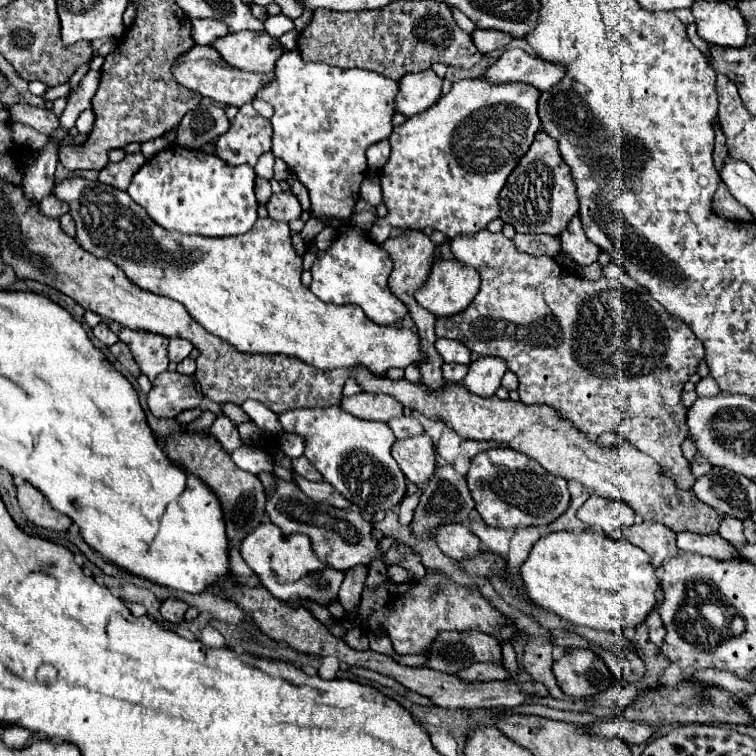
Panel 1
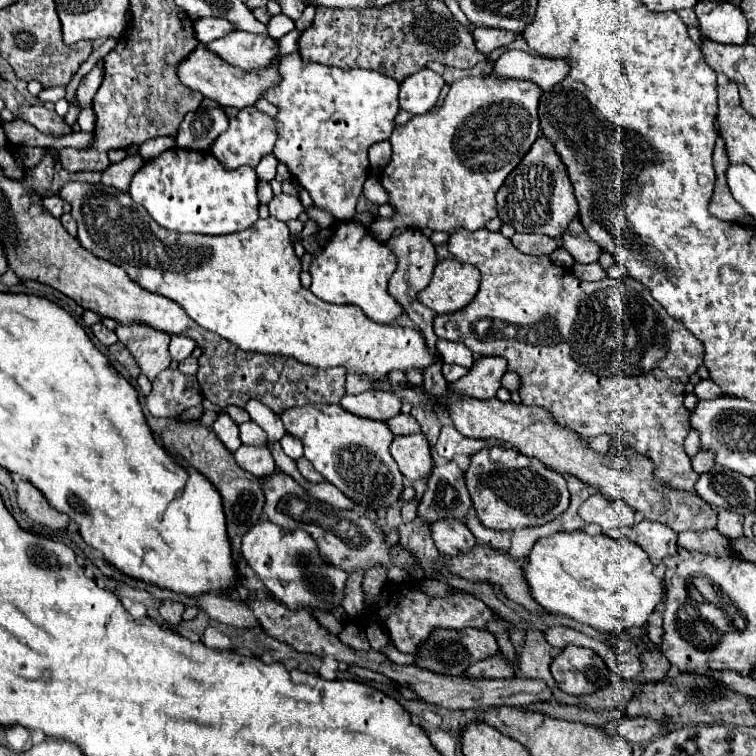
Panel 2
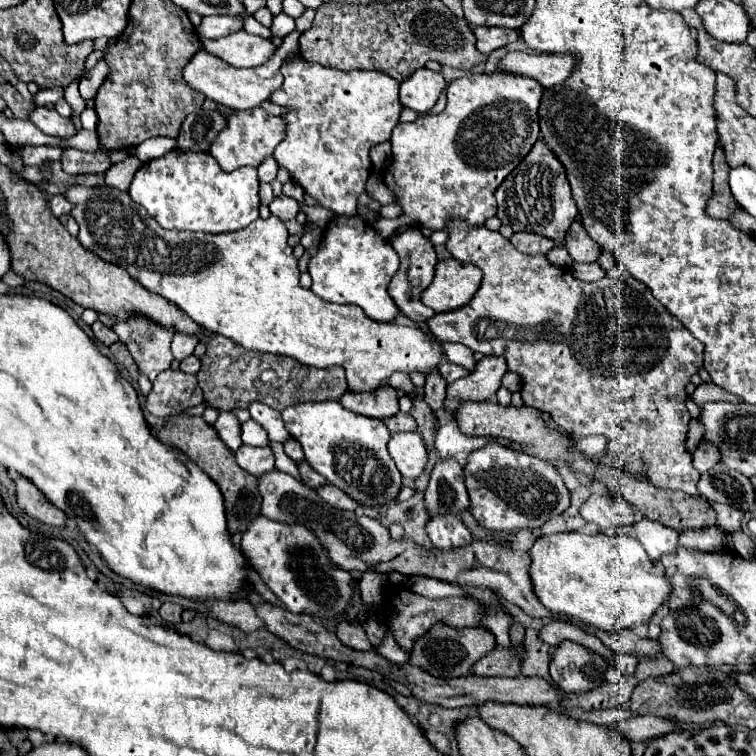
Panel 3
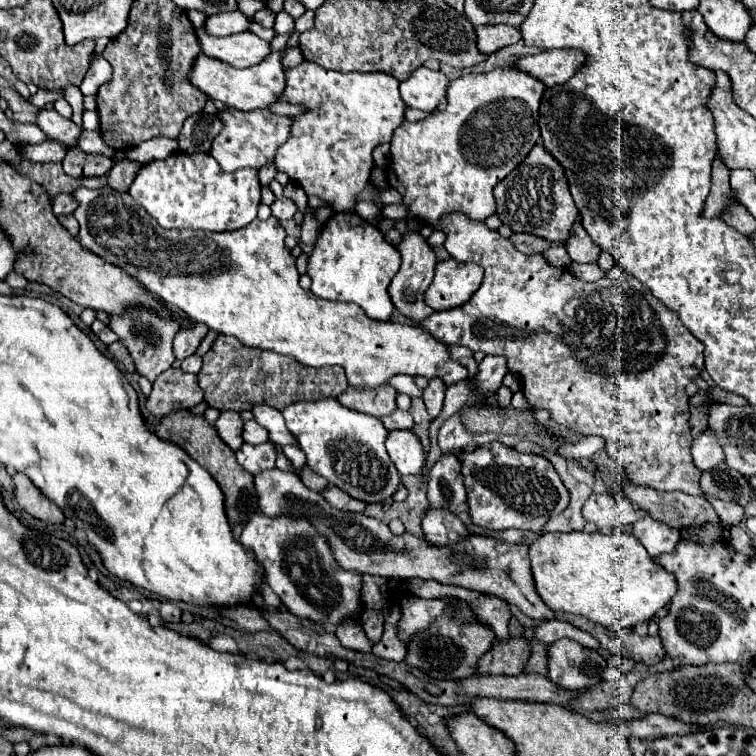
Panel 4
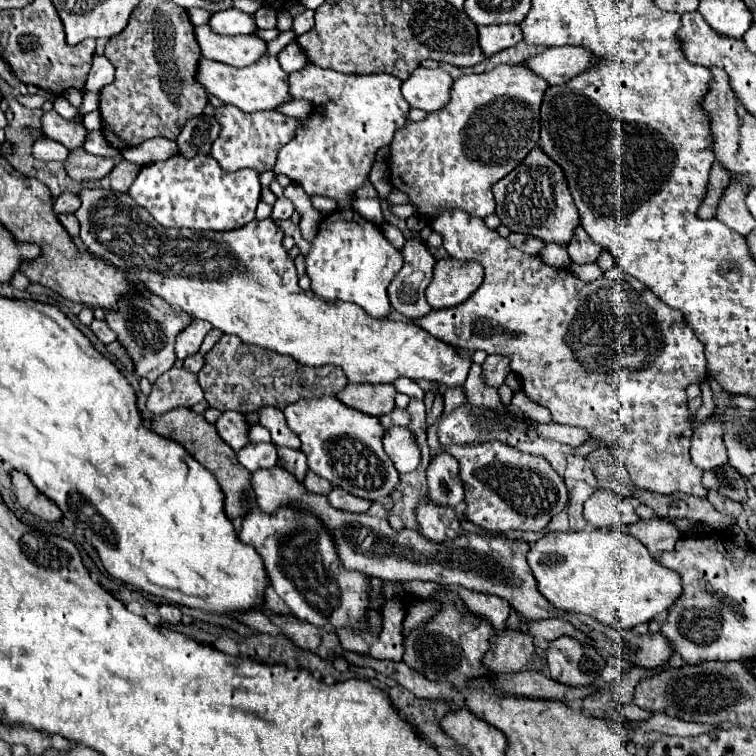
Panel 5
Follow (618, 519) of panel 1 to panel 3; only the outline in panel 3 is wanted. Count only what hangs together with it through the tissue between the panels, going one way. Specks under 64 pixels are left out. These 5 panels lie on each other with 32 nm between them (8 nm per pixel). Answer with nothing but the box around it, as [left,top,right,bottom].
[580,494,636,530]

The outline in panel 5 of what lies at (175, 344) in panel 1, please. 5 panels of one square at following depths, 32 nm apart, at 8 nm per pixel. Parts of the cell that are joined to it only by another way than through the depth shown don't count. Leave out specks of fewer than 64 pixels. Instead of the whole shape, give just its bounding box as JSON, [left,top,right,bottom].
[176,320,212,360]

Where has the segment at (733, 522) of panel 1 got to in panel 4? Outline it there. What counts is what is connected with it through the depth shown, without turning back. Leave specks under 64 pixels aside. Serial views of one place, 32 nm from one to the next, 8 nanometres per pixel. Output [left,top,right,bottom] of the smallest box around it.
[706,496,744,526]

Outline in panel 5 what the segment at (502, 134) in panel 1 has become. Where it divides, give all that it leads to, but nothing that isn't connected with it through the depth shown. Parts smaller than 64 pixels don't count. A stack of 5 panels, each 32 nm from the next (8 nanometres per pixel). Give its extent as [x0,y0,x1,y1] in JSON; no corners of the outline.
[390,64,548,218]

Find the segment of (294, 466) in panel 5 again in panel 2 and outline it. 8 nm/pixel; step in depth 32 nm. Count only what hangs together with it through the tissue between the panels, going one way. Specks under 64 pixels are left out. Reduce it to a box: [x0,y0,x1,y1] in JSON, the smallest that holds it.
[280,434,303,461]

